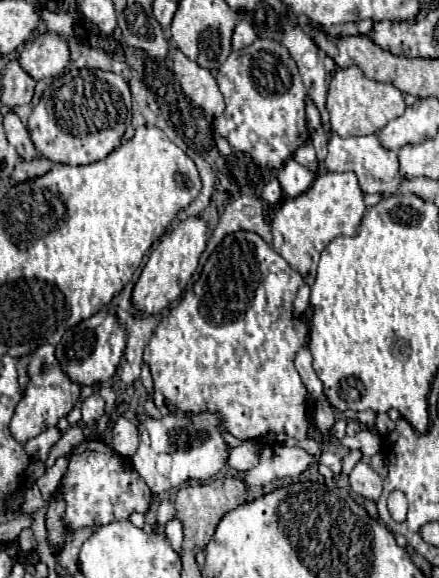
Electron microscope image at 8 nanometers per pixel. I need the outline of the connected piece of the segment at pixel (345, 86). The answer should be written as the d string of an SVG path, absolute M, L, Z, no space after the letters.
M359 67L337 69L329 83L327 109L331 113L331 129L339 137L357 137L371 135L383 129L391 119L399 117L405 111L403 93L391 83L377 83L363 75Z

